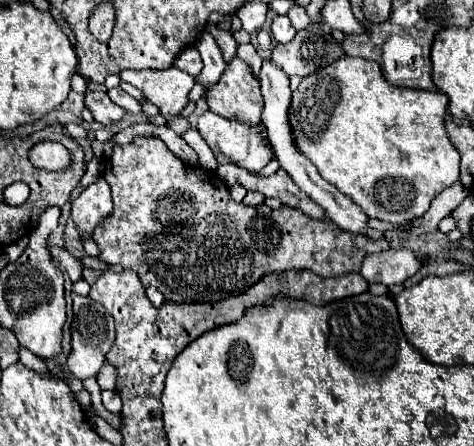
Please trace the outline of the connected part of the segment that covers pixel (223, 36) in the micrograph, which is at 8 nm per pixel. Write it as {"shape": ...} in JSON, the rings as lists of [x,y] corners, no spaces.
{"shape":[[[209,25],[207,31],[213,35],[213,39],[217,41],[217,45],[221,47],[223,55],[225,55],[225,61],[231,61],[235,57],[235,47],[237,47],[237,41],[233,39],[231,31],[225,31],[225,29],[219,29],[217,25]]]}

